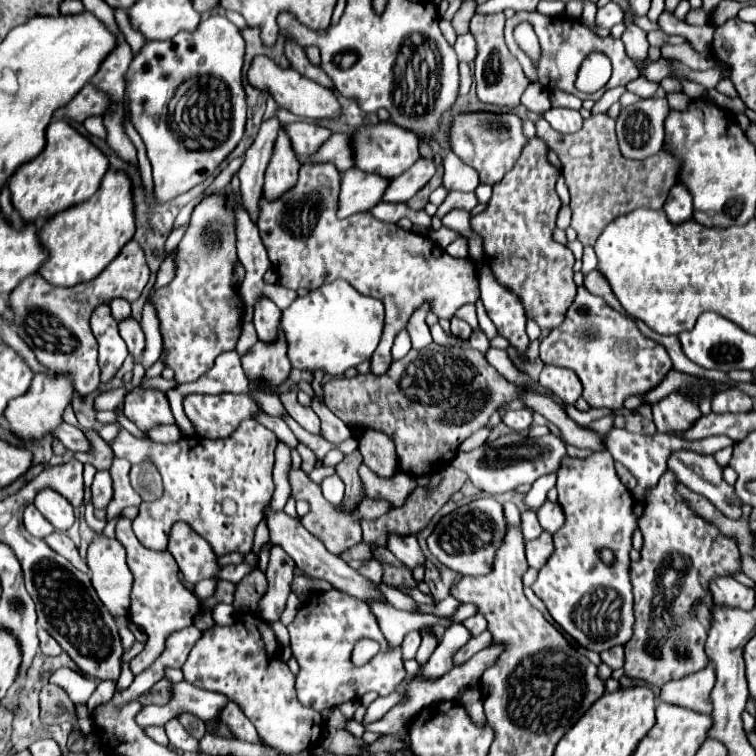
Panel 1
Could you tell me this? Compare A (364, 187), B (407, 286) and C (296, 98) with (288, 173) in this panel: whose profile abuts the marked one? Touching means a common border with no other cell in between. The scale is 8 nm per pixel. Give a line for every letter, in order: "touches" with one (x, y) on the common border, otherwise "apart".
A: apart
B: touches (287, 192)
C: apart

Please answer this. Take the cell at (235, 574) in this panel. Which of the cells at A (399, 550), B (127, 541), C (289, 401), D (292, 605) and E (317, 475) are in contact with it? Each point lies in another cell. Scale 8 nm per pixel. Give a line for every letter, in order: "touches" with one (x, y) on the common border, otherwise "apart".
A: apart
B: touches (174, 559)
C: apart
D: apart
E: apart

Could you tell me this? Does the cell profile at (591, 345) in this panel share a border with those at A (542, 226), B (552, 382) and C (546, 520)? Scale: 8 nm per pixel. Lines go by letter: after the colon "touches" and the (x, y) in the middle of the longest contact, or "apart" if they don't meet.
A: touches (566, 311)
B: touches (571, 371)
C: apart

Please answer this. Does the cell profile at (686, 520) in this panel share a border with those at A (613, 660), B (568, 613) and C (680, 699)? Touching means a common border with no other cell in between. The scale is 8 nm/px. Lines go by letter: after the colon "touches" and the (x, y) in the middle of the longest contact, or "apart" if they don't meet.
A: touches (624, 656)
B: touches (632, 602)
C: touches (684, 676)

